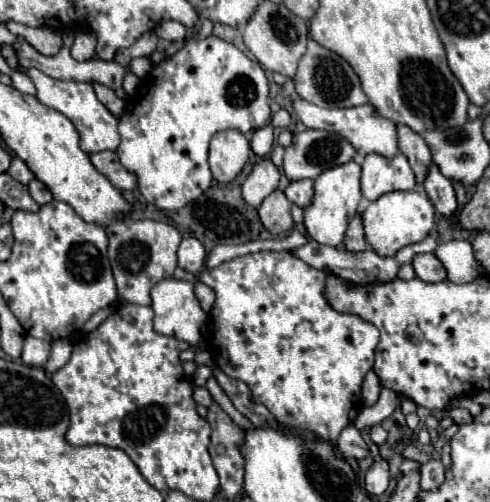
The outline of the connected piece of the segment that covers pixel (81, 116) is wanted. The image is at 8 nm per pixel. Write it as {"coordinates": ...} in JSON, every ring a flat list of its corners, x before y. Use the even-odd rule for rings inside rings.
{"coordinates":[[23,69,23,73,27,73,35,87,37,87,37,99,47,105,53,107,57,111,61,111,79,131,81,137,81,149,91,155,97,151,115,151,119,145,119,133,117,133,117,117,113,117,113,113,109,113,109,109,105,109,105,105,95,97,93,87,87,87,87,83,77,83,77,81,59,81,53,79,45,73,41,73,39,69]]}

